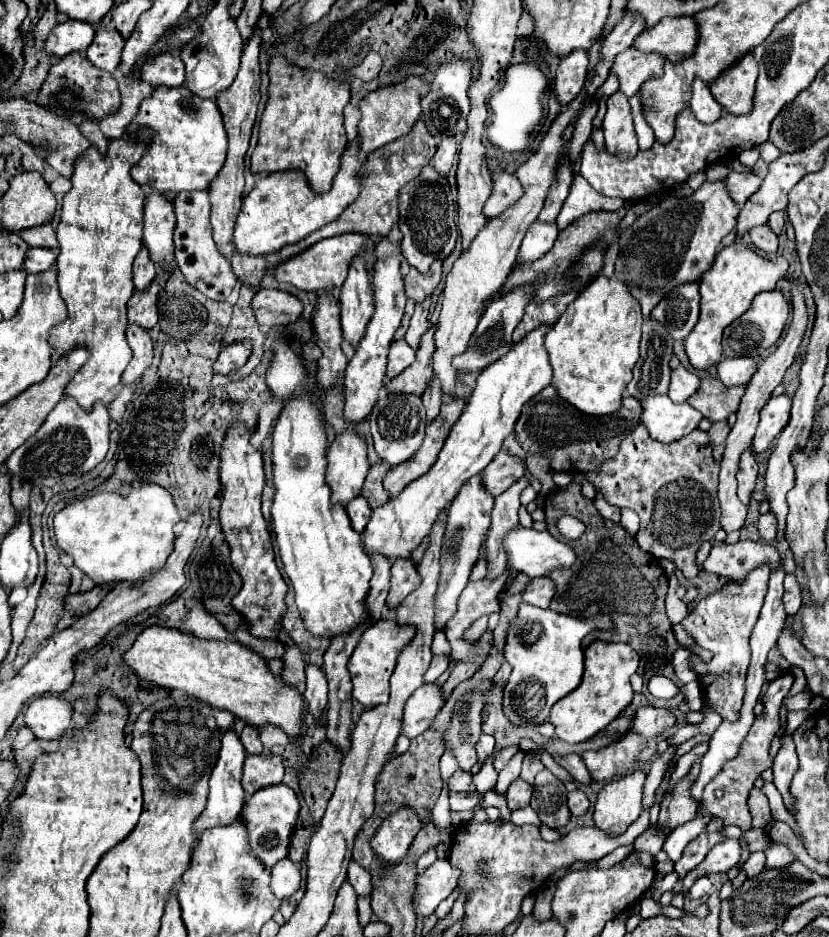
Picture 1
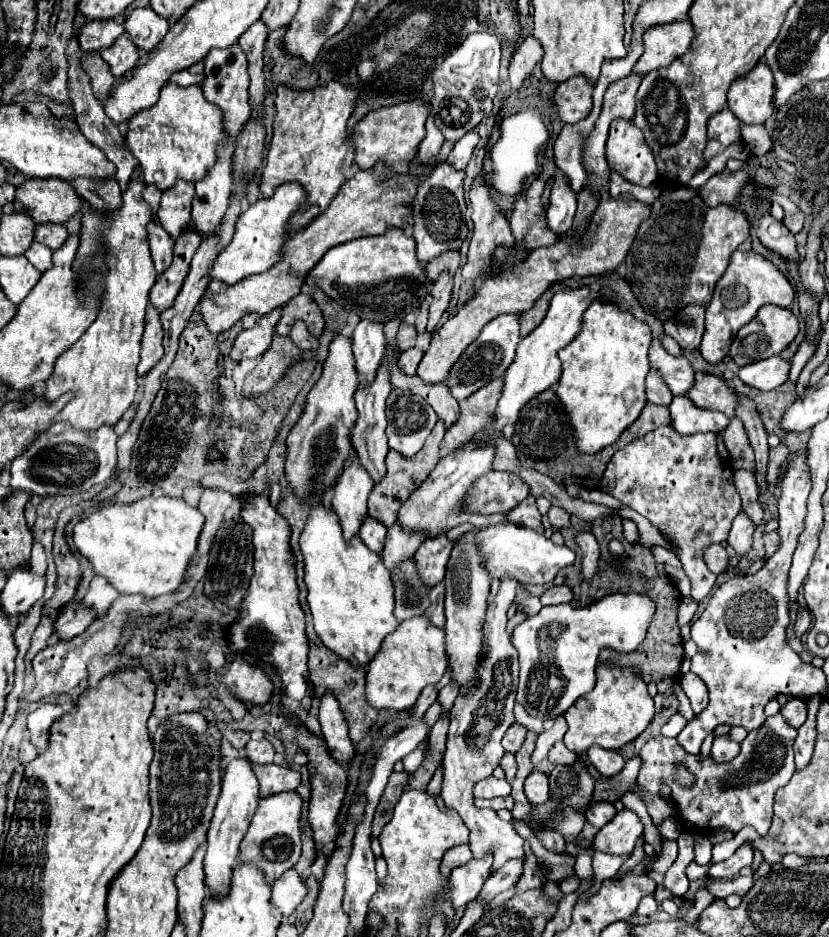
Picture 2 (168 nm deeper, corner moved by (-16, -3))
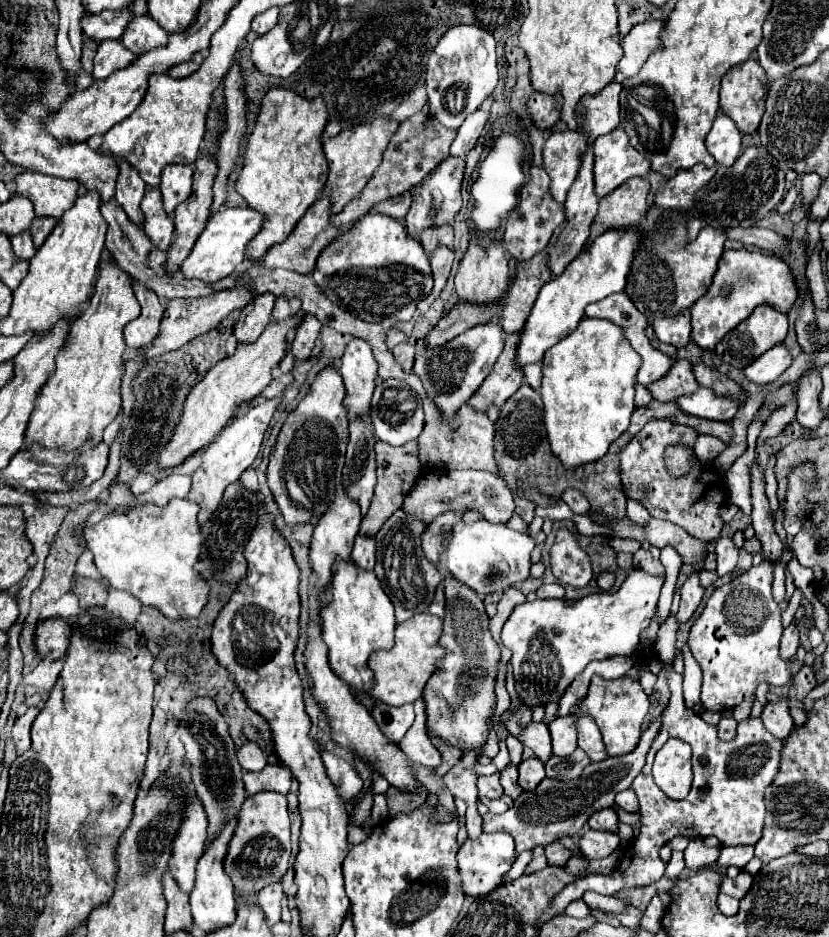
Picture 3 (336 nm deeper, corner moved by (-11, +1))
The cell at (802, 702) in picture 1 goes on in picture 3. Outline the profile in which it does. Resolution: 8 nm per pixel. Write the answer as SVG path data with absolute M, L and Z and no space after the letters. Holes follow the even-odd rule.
M779 700L779 702L767 702L761 716L763 718L763 726L779 740L785 740L793 728L793 720L789 714L789 704L787 700Z

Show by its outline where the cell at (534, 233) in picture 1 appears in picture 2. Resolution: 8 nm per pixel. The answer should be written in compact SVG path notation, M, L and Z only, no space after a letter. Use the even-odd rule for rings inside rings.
M558 170L554 174L554 186L550 194L550 208L546 212L546 226L558 236L564 236L572 228L576 212L576 196L568 188L566 176Z

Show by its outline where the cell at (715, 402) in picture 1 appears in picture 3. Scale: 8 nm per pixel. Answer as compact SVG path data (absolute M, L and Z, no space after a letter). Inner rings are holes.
M675 360L675 364L671 366L671 372L667 372L663 380L655 380L655 384L647 386L651 396L659 402L677 400L683 394L693 394L697 388L699 384L695 382L689 360Z

